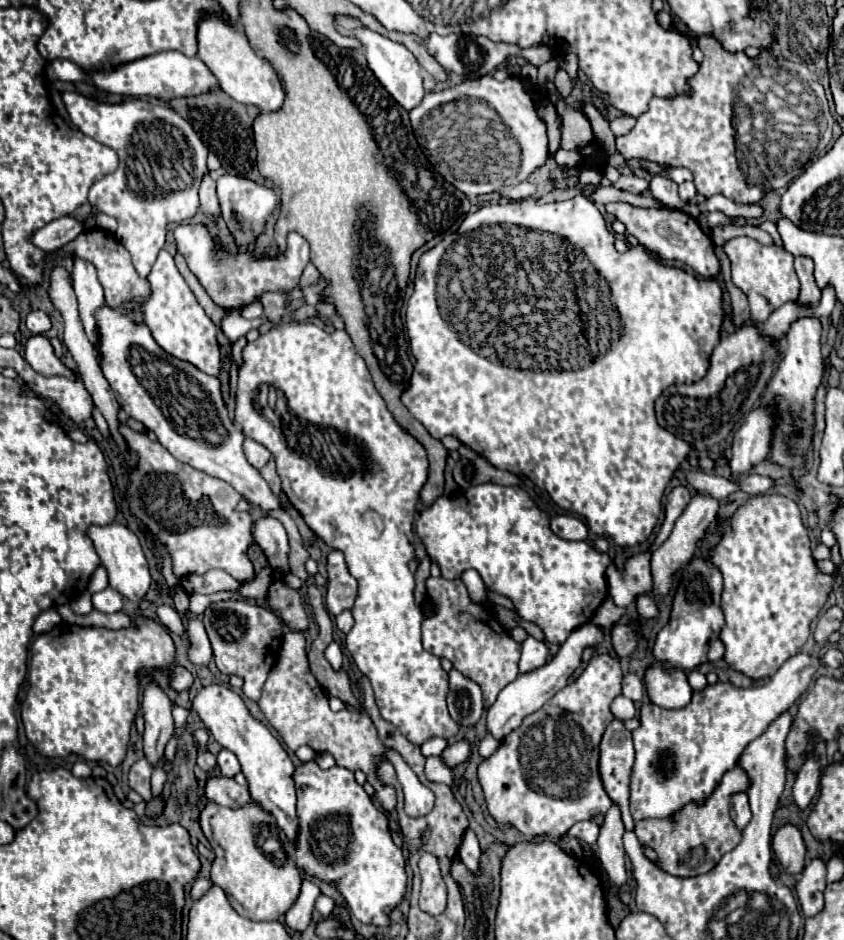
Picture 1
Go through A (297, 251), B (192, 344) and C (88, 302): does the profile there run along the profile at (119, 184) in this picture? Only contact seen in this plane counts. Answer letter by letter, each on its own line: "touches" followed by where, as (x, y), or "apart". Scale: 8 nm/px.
A: touches (183, 222)
B: touches (154, 262)
C: apart

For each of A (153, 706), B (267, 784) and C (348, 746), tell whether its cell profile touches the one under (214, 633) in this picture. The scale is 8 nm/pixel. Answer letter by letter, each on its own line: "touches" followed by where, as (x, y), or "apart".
A: apart
B: touches (243, 697)
C: touches (270, 668)

